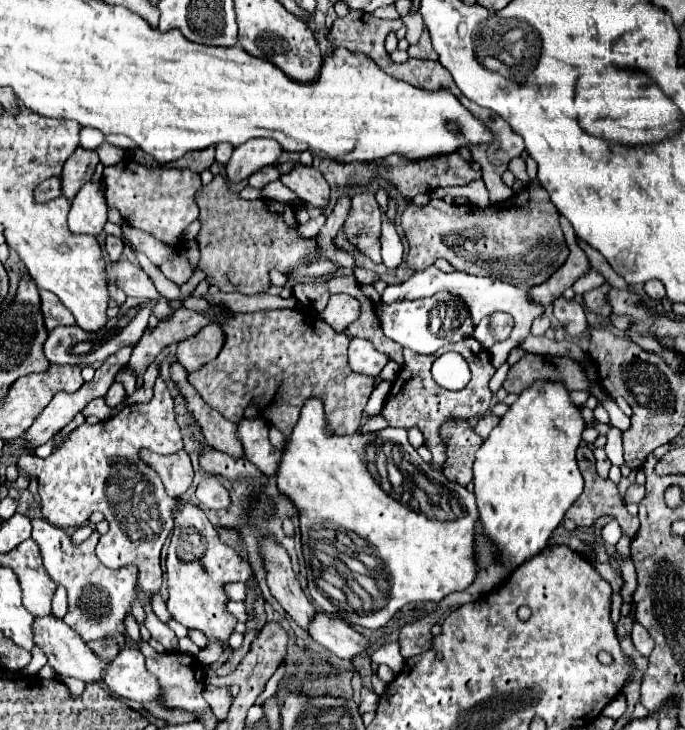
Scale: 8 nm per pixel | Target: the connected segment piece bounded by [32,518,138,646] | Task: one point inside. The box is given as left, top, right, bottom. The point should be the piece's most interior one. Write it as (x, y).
(99, 598)

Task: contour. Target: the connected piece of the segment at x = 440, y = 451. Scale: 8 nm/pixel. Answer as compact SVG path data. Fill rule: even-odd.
M472 336L462 338L460 342L454 342L454 344L446 344L432 356L420 356L412 350L404 350L404 366L396 374L396 378L392 382L392 390L386 398L380 414L388 420L390 426L400 426L400 428L416 426L424 434L424 444L432 452L432 466L436 470L440 470L446 462L446 442L440 436L442 424L446 424L448 420L456 420L456 418L458 420L474 420L474 418L480 418L480 416L488 414L490 402L492 402L492 392L488 388L488 382L494 376L494 372L496 370L490 362L490 352ZM448 350L454 350L454 352L462 354L464 360L470 366L470 372L472 372L472 380L460 392L452 392L452 390L446 390L446 388L438 386L432 380L432 374L430 374L432 362Z

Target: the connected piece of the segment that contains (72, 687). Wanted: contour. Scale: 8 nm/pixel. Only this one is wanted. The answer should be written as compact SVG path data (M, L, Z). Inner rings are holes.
M62 676L60 680L62 680L62 682L68 686L68 692L70 692L70 696L72 696L72 698L80 698L80 696L82 696L82 692L86 690L86 684L84 684L82 680L68 678L68 676Z

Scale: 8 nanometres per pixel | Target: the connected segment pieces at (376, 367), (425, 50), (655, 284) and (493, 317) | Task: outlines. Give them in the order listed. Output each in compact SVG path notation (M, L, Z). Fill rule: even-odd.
M352 338L350 348L348 348L348 362L354 372L378 378L382 368L388 362L388 356L382 352L376 352L370 342L360 340L360 338Z
M418 42L416 46L408 48L408 54L412 58L422 58L422 60L438 60L438 54L432 48L432 42Z
M648 280L646 284L644 284L644 290L646 290L646 294L652 298L652 300L662 300L666 294L664 294L664 286L662 286L662 282L660 280Z
M506 312L490 314L490 332L496 342L504 342L510 336L512 328L514 328L514 318L510 314Z

